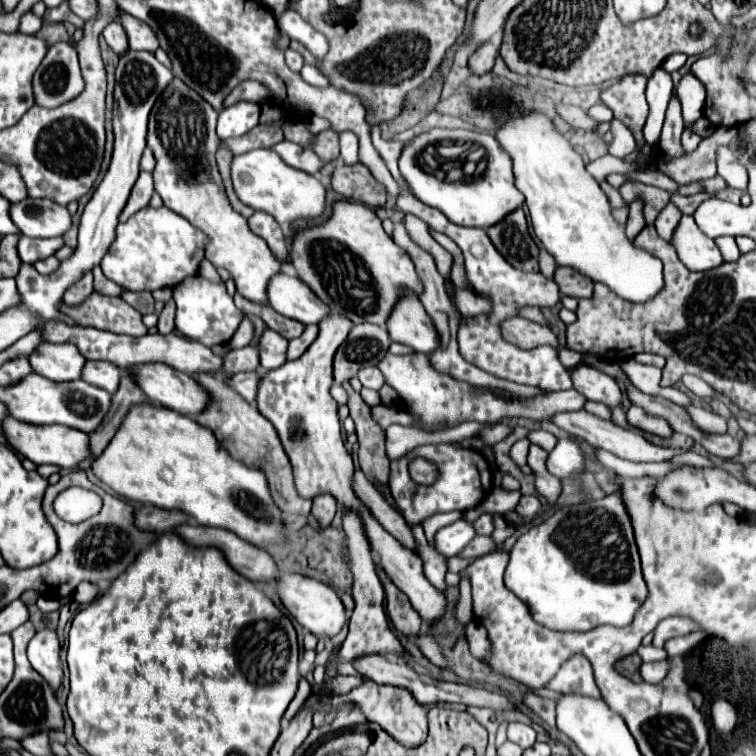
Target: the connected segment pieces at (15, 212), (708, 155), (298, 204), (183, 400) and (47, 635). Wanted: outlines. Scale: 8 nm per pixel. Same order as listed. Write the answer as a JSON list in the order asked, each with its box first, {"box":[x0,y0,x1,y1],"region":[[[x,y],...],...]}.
[{"box":[10,198,72,238],"region":[[[24,198],[22,202],[14,202],[10,204],[10,218],[12,222],[16,224],[16,228],[24,234],[24,236],[30,236],[30,238],[54,238],[54,236],[64,236],[70,228],[70,222],[72,222],[72,216],[70,212],[52,202],[52,200],[34,200],[34,198]]]},{"box":[658,126,738,186],"region":[[[720,126],[714,130],[710,138],[702,140],[694,152],[688,152],[682,158],[662,156],[662,160],[658,162],[658,170],[670,176],[678,186],[714,178],[716,176],[716,146],[720,144],[728,146],[728,142],[732,142],[736,134],[738,134],[736,126],[732,128]]]},{"box":[230,150,326,224],"region":[[[250,150],[246,154],[234,156],[230,164],[230,176],[240,202],[270,214],[278,224],[312,222],[324,212],[326,190],[320,180],[316,180],[312,174],[288,166],[274,150]]]},{"box":[132,362,208,418],"region":[[[160,362],[136,364],[132,366],[132,376],[150,402],[172,408],[184,416],[194,418],[208,404],[208,394],[192,376]]]},{"box":[28,628,64,692],"region":[[[42,628],[36,632],[28,646],[28,660],[32,668],[50,684],[50,688],[56,692],[62,684],[64,670],[60,662],[60,642],[54,630]]]}]

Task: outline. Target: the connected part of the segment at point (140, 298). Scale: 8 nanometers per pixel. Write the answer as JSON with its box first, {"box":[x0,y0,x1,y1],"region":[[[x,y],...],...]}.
{"box":[122,290,154,314],"region":[[[124,290],[122,298],[132,308],[136,308],[140,314],[152,314],[154,312],[154,298],[150,292],[128,292],[128,290]]]}

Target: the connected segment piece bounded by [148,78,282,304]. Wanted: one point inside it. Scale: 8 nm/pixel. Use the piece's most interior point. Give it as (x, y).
(182, 130)

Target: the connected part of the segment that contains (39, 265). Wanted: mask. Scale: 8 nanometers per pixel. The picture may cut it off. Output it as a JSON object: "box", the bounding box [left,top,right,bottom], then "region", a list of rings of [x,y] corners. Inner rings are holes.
{"box":[34,256,60,275],"region":[[[50,256],[46,260],[41,260],[34,263],[36,266],[36,270],[43,275],[48,275],[53,273],[59,267],[60,262],[57,260],[55,256]]]}

